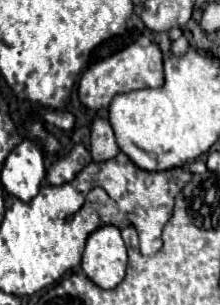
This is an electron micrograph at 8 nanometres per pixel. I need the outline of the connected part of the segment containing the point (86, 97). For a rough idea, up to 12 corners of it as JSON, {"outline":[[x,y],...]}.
{"outline":[[131,44],[89,66],[79,100],[91,110],[113,96],[161,88],[159,44]]}

